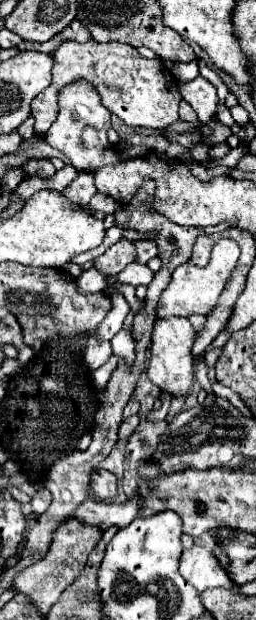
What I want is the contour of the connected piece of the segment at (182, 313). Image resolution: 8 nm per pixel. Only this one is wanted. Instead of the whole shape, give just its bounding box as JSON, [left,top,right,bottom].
[158,239,240,319]

